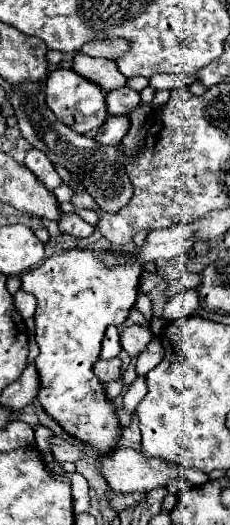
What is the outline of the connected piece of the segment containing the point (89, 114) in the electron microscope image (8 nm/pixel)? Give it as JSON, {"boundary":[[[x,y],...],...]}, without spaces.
{"boundary":[[[71,69],[51,71],[43,87],[45,87],[45,97],[47,97],[47,107],[55,113],[55,117],[61,123],[69,125],[77,133],[89,133],[93,129],[99,129],[103,121],[109,117],[107,103],[105,103],[107,93],[97,83],[85,79],[83,75],[77,75]]]}

